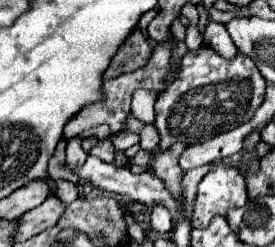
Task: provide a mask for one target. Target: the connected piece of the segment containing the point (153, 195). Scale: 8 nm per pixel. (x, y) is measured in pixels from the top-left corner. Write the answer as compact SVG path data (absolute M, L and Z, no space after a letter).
M91 154L87 156L83 166L69 168L67 164L63 164L63 168L77 174L81 180L87 180L95 188L117 192L117 194L127 194L133 202L145 202L147 206L157 204L157 202L167 204L167 208L171 208L173 228L175 228L175 222L179 218L177 204L175 200L171 200L171 194L167 192L167 188L163 188L163 182L157 176L149 172L133 174L129 168L105 164Z

